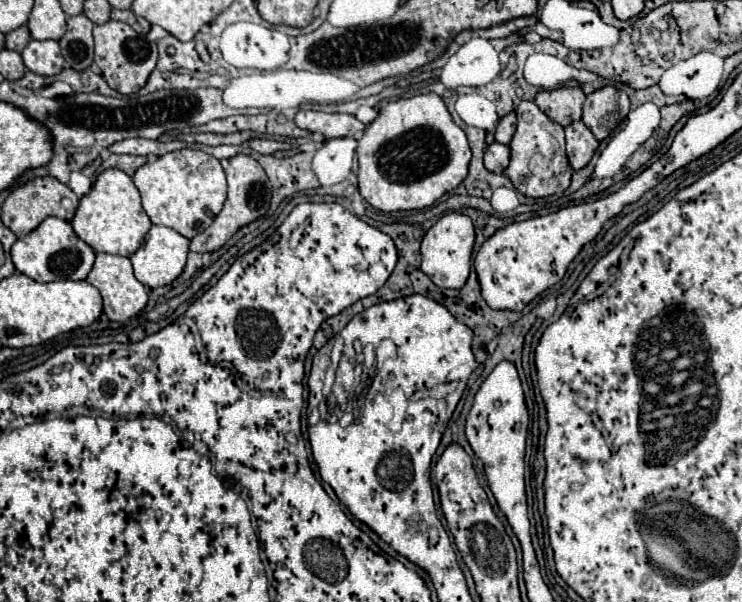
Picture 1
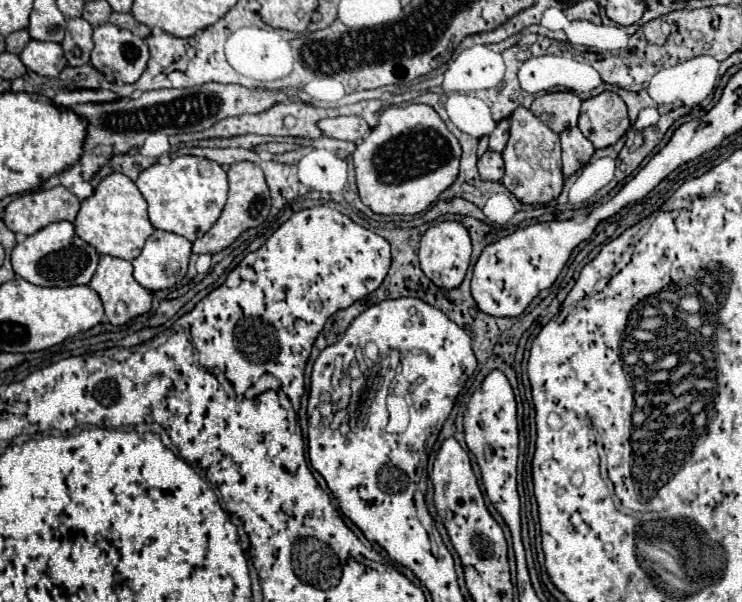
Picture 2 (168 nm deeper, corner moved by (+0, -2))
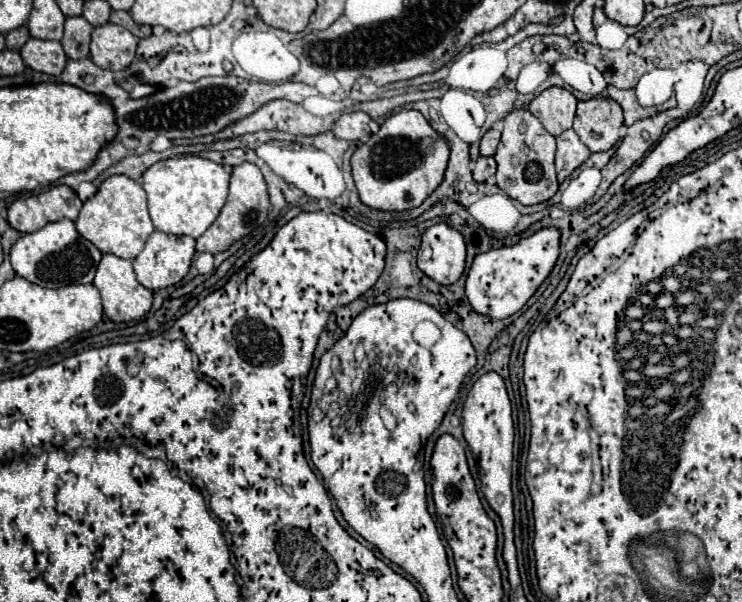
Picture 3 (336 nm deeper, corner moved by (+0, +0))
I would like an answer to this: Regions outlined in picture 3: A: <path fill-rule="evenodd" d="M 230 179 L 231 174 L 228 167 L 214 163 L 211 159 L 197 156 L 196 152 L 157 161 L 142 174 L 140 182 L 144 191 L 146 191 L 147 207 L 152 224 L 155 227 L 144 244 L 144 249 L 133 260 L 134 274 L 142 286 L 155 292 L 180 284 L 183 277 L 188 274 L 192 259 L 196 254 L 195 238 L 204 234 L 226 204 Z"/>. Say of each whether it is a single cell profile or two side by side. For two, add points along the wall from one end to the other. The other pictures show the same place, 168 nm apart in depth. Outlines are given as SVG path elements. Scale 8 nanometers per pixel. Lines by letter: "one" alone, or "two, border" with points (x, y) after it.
A: two, border (155, 230), (171, 234), (185, 234), (194, 238)

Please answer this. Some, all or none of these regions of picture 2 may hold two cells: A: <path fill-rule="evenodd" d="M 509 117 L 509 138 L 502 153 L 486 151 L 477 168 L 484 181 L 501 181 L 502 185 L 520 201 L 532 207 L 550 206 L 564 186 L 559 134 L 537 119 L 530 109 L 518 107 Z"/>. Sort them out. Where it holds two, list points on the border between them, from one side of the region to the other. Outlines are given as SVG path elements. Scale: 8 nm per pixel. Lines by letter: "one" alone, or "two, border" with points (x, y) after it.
A: two, border (501, 153), (503, 161), (501, 180)

